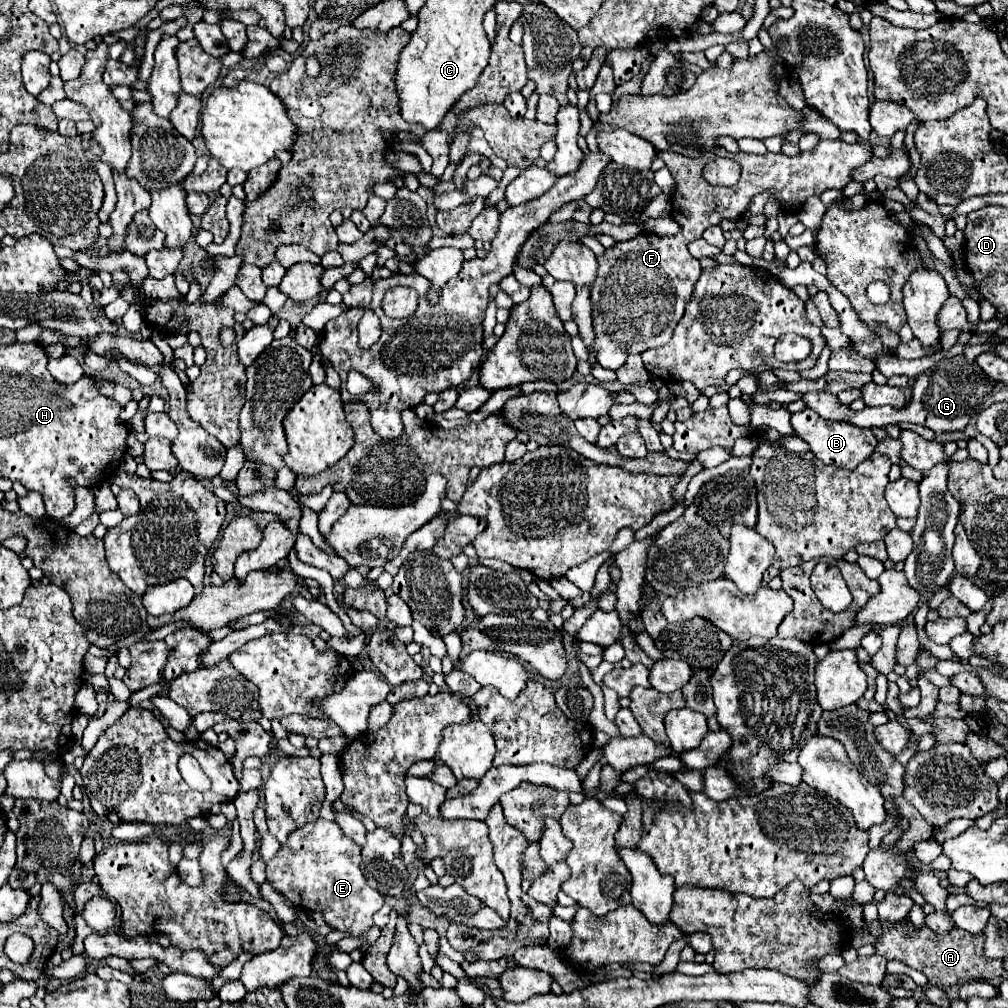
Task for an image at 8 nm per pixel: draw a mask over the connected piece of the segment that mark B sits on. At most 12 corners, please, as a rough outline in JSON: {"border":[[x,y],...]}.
{"border":[[816,411],[792,413],[792,427],[824,463],[856,469],[876,437]]}

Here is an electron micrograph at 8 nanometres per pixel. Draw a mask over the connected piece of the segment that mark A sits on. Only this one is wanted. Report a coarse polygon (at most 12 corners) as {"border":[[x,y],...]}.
{"border":[[912,921],[864,923],[886,961],[952,987],[1004,977],[986,935],[936,935]]}

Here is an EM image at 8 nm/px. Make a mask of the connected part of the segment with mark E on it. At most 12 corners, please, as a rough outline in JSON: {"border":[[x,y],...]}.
{"border":[[334,821],[294,831],[266,865],[272,887],[350,935],[384,895]]}

